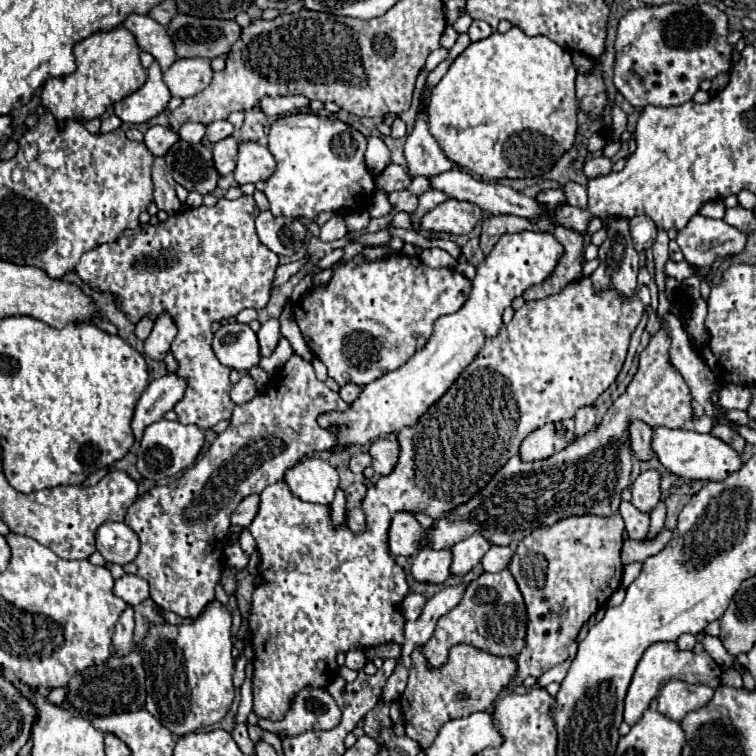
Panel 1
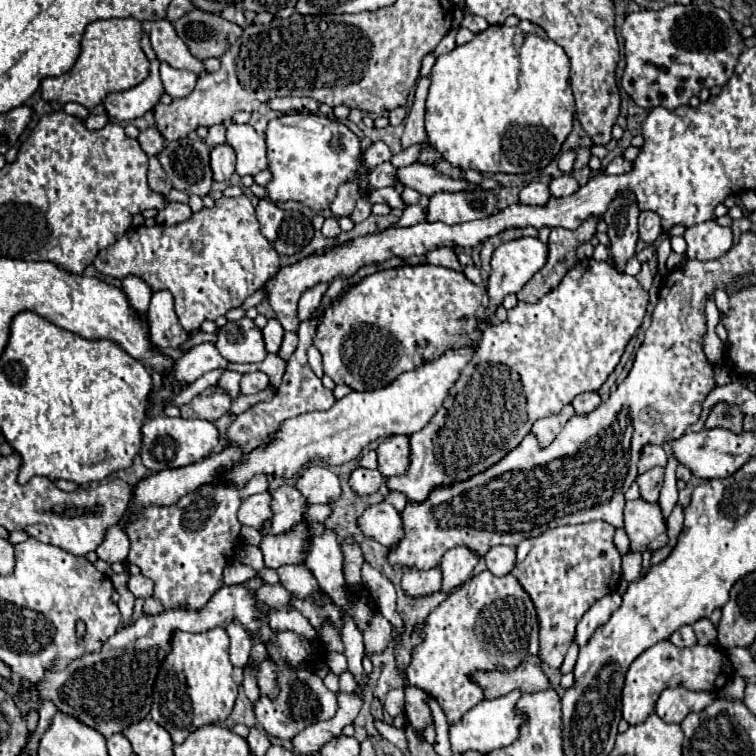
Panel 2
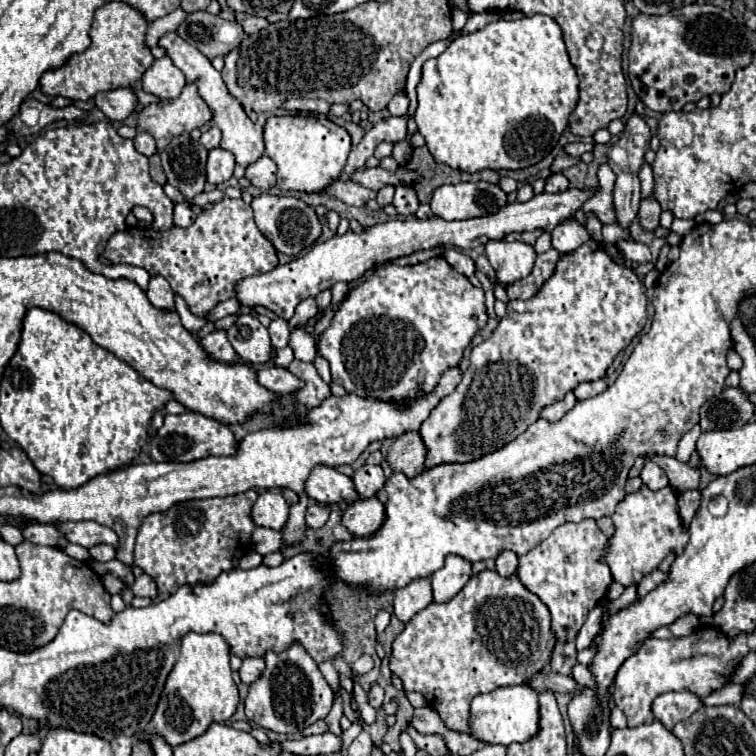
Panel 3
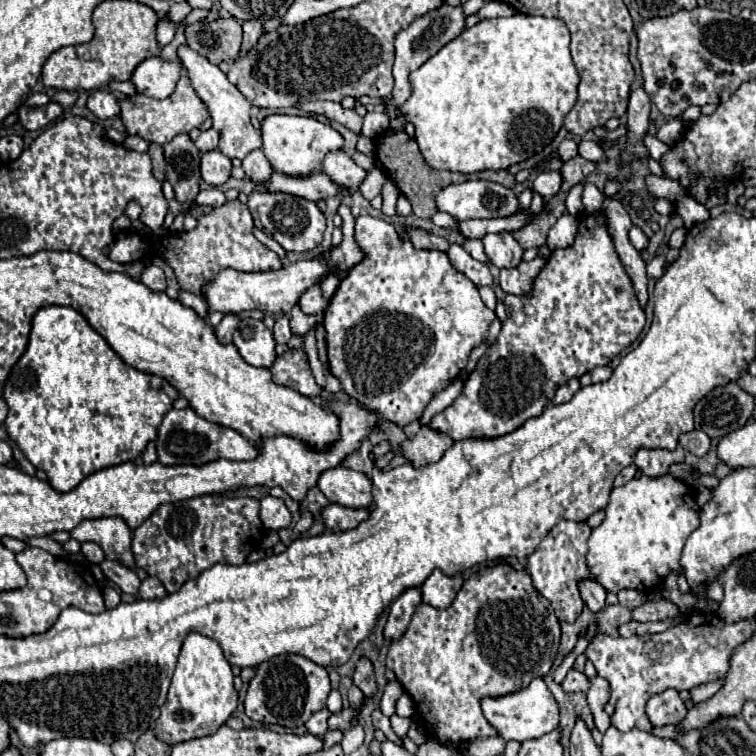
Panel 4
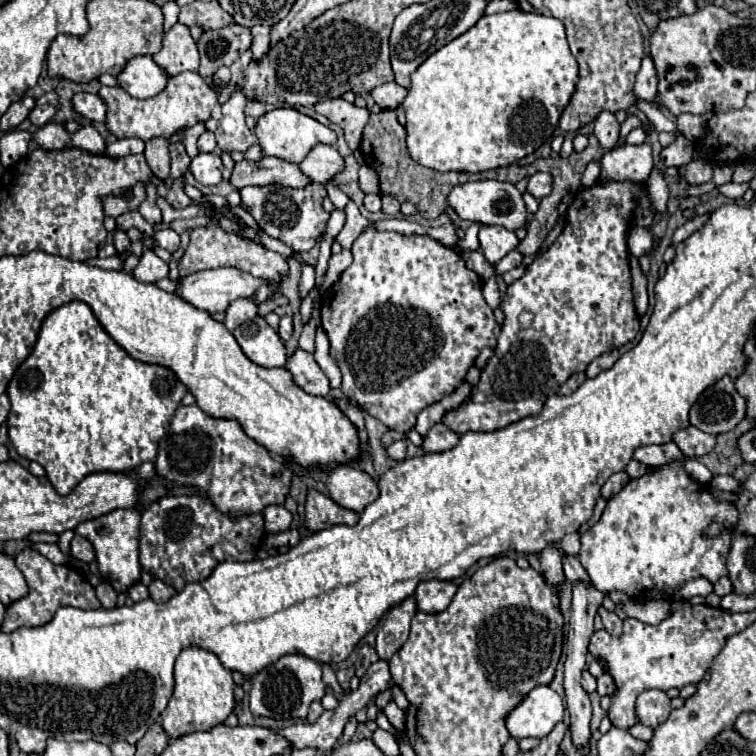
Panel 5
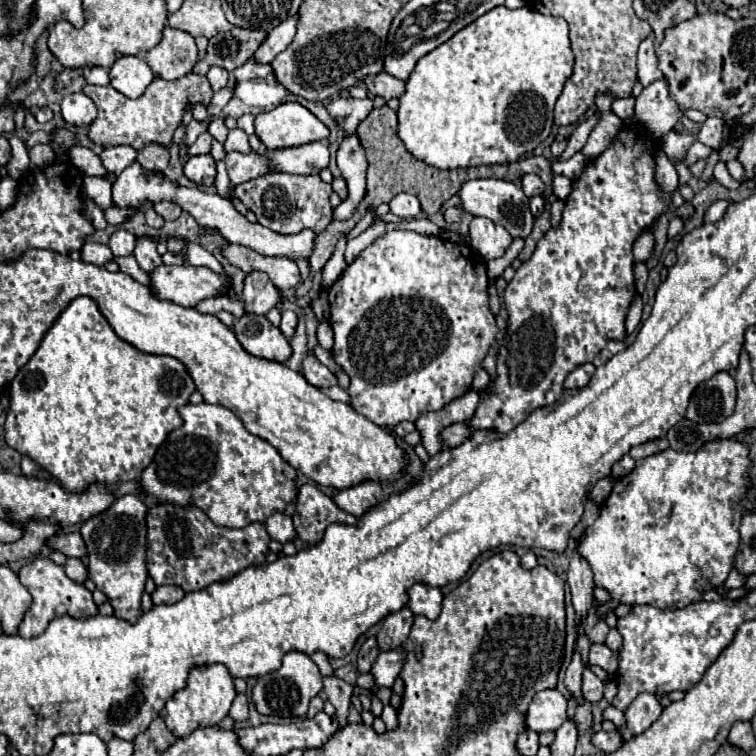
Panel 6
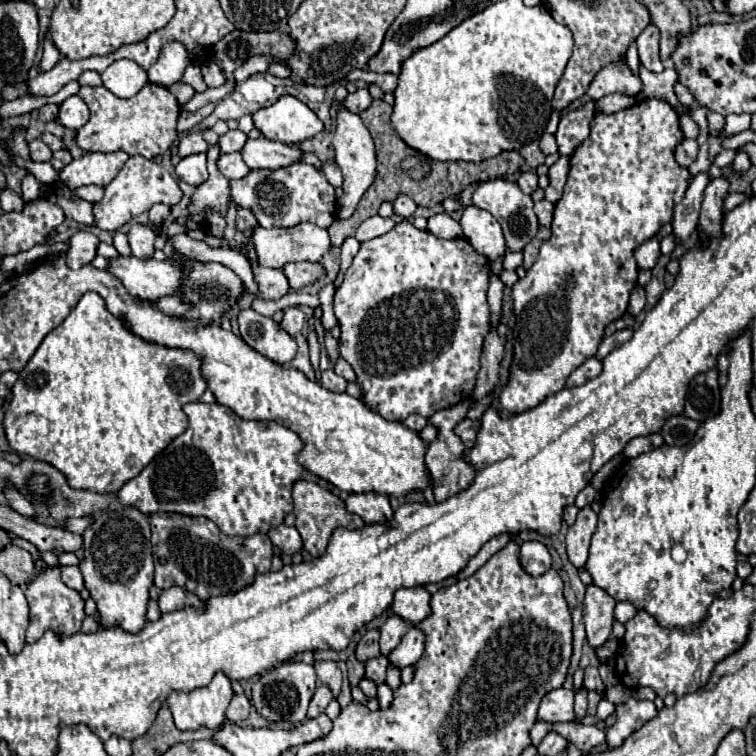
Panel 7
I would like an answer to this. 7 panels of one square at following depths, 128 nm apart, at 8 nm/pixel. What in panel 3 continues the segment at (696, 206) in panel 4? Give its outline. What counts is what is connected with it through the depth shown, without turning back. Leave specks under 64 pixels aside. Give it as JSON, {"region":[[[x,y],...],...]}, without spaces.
{"region":[[[708,210],[708,212],[698,214],[698,216],[694,218],[694,222],[696,222],[696,224],[702,224],[702,222],[708,222],[708,224],[718,224],[720,220],[724,220],[724,216],[722,216],[722,212],[718,212],[718,210]]]}

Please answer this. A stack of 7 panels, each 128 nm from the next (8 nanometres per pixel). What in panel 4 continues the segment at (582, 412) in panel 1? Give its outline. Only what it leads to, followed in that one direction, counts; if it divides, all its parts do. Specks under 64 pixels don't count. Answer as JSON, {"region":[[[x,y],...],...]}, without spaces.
{"region":[[[596,366],[596,368],[592,368],[590,372],[586,372],[586,374],[580,378],[580,382],[582,382],[582,386],[596,384],[596,382],[604,382],[604,380],[610,378],[610,374],[612,374],[612,368],[610,368],[610,366]]]}

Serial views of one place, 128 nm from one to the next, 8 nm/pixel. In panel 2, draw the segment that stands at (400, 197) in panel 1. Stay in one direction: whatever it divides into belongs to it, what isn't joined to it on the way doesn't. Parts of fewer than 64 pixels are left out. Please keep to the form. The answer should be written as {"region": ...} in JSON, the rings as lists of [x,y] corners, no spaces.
{"region":[[[386,186],[386,188],[378,188],[378,190],[370,190],[366,194],[366,198],[376,204],[376,202],[382,202],[382,204],[388,204],[390,208],[404,208],[404,202],[400,198],[400,194],[392,188],[392,186]]]}

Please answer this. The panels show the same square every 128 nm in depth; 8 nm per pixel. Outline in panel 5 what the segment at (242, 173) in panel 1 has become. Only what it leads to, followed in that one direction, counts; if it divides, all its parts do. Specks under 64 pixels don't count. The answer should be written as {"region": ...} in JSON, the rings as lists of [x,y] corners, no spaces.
{"region":[[[234,90],[230,100],[222,104],[222,120],[218,120],[218,130],[216,130],[216,142],[218,148],[224,152],[240,150],[246,152],[248,146],[256,142],[256,136],[252,130],[248,130],[244,122],[244,106],[246,98],[240,90]]]}

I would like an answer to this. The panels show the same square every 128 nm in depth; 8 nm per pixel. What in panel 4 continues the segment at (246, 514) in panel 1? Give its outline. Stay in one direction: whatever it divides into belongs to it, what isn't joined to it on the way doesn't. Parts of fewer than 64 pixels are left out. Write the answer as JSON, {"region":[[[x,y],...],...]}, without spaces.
{"region":[[[264,496],[264,498],[260,498],[260,520],[262,520],[264,528],[280,530],[280,528],[290,526],[292,516],[280,498]]]}

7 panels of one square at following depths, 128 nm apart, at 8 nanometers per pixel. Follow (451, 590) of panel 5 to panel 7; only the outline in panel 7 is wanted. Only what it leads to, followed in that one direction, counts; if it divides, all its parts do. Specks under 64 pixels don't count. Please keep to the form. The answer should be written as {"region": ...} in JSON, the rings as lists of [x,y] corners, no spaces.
{"region":[[[422,586],[400,588],[394,592],[390,610],[408,624],[418,624],[430,612],[430,594]]]}

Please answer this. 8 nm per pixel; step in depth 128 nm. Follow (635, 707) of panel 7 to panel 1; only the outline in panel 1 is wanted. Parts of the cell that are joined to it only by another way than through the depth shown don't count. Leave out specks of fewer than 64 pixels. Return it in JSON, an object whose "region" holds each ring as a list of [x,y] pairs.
{"region":[[[672,680],[658,694],[658,712],[670,720],[680,722],[688,712],[694,712],[706,706],[712,694],[714,690],[710,686]]]}

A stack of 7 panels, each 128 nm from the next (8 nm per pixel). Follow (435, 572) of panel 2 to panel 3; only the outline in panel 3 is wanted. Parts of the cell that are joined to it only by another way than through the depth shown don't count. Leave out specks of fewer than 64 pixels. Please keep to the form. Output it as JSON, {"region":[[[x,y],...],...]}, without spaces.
{"region":[[[430,578],[412,580],[412,584],[394,592],[394,616],[400,622],[408,622],[416,612],[432,602]]]}

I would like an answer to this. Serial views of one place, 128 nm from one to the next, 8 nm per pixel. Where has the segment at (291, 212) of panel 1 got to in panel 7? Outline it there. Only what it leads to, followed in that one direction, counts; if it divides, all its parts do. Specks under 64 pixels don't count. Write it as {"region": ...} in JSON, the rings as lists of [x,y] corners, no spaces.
{"region":[[[280,96],[272,106],[254,112],[254,126],[268,138],[284,144],[314,138],[324,130],[320,118],[298,98]]]}

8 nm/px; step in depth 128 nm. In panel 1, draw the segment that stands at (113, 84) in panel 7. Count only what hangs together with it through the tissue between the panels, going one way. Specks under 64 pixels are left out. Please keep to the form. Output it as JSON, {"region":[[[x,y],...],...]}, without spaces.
{"region":[[[176,60],[172,68],[164,72],[164,82],[172,96],[178,98],[190,98],[202,92],[212,80],[212,68],[210,60]]]}

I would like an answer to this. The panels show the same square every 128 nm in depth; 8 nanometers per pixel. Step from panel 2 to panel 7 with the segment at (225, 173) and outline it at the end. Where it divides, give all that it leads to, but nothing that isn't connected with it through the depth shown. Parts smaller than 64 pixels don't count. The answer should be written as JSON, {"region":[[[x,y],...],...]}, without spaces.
{"region":[[[192,154],[186,156],[178,162],[176,166],[176,174],[180,180],[184,180],[186,184],[202,184],[208,178],[208,170],[206,170],[206,154]]]}

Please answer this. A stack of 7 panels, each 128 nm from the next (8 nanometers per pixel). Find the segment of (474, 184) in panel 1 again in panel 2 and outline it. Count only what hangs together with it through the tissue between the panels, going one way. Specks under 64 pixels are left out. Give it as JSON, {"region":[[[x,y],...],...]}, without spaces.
{"region":[[[414,162],[406,168],[396,168],[396,182],[400,182],[406,188],[414,188],[422,196],[432,196],[436,192],[460,192],[464,188],[476,188],[474,184],[466,180],[454,180],[440,172],[436,172],[432,166]]]}

